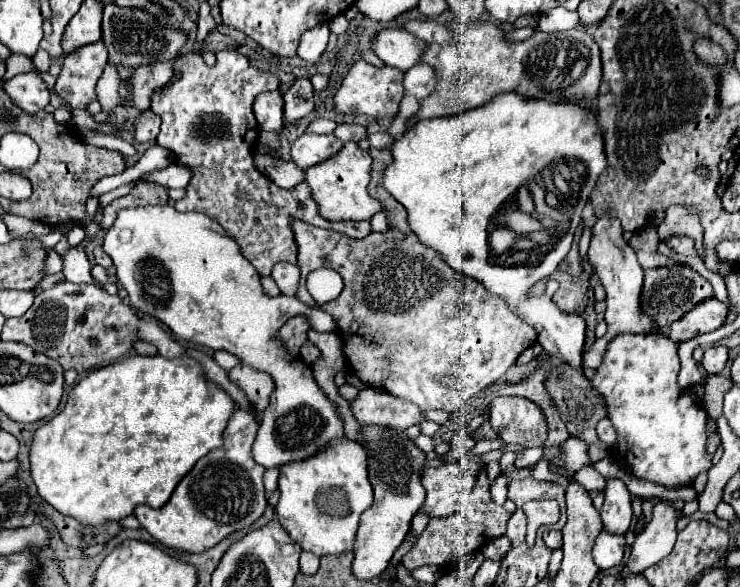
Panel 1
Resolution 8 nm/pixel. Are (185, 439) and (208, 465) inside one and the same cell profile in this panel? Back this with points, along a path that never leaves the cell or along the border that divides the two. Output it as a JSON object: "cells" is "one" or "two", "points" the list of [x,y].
{"cells":"two","points":[[168,502],[179,482],[191,472],[195,464],[203,456],[207,456],[209,452],[223,446],[224,433],[227,429],[228,421],[235,413]]}

